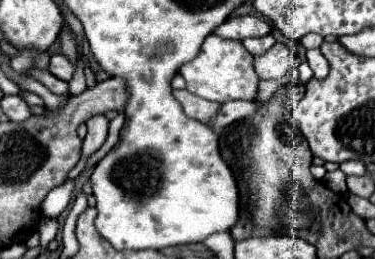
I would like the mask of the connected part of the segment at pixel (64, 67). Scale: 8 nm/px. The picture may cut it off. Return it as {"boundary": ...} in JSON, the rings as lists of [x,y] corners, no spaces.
{"boundary":[[[51,55],[47,69],[49,69],[49,73],[53,73],[55,77],[59,77],[63,81],[71,81],[73,71],[75,71],[75,67],[71,65],[71,61],[65,55]]]}

